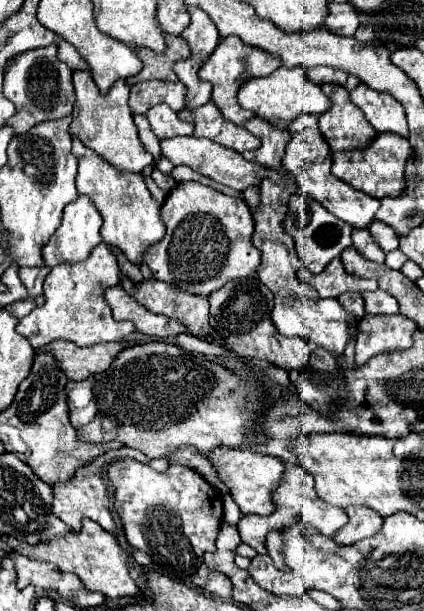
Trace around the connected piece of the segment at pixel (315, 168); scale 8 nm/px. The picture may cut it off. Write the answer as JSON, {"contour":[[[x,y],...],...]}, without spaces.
{"contour":[[[300,114],[300,118],[296,118],[296,122],[292,122],[288,126],[288,132],[292,136],[292,140],[286,146],[286,154],[282,160],[282,166],[286,168],[286,172],[290,172],[296,182],[300,184],[300,190],[310,194],[314,200],[318,200],[330,214],[338,216],[340,220],[348,222],[352,228],[362,230],[368,228],[374,220],[376,210],[380,208],[380,200],[354,190],[352,186],[340,182],[332,172],[332,152],[330,146],[324,138],[324,134],[318,128],[318,118],[312,118],[312,114]]]}

